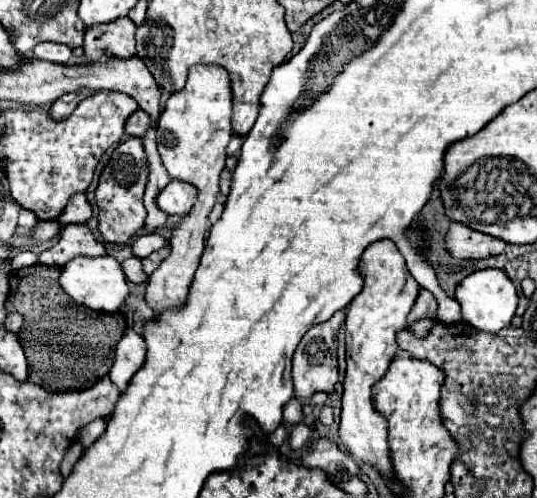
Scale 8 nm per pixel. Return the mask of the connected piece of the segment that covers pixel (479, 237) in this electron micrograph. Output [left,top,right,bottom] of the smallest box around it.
[445,222,505,260]

